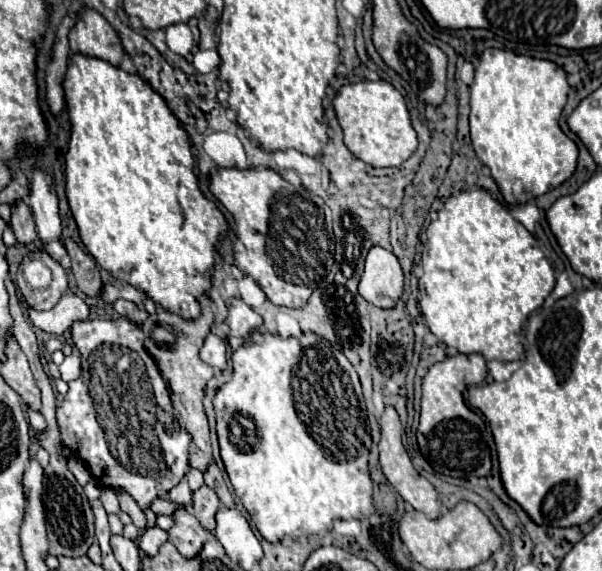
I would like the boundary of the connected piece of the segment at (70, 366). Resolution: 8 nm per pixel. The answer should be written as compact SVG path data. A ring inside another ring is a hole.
M71 354L71 356L65 356L63 364L59 366L61 370L61 378L65 382L71 382L71 380L77 380L81 376L81 360L77 354Z

